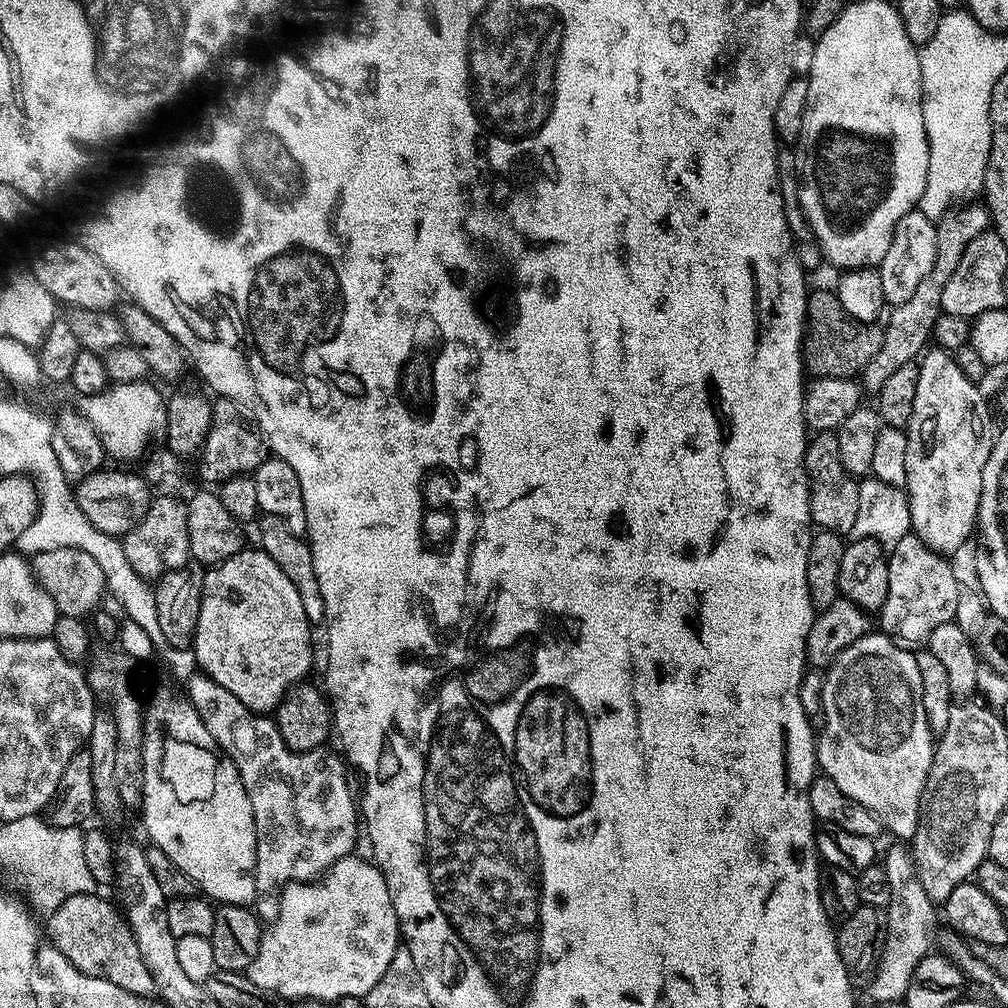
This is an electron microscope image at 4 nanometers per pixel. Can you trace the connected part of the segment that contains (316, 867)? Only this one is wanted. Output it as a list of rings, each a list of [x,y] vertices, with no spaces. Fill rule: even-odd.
[[[197,674],[190,677],[186,688],[186,699],[192,703],[194,710],[198,710],[202,726],[210,730],[210,738],[214,738],[214,742],[218,742],[220,749],[234,762],[240,771],[242,786],[246,786],[256,827],[254,911],[261,921],[271,922],[280,909],[280,894],[285,886],[293,882],[307,882],[321,875],[329,865],[338,862],[343,856],[353,855],[356,824],[358,828],[358,804],[352,801],[352,792],[348,789],[345,761],[339,755],[336,757],[328,746],[309,752],[291,752],[286,742],[282,742],[282,734],[271,715],[250,711],[245,704],[238,702],[238,698],[234,698],[234,694],[230,694],[230,690],[226,690],[226,686],[218,686],[218,682],[209,676]]]

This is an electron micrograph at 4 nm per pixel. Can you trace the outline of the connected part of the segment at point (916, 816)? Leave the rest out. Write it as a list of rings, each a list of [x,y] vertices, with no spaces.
[[[869,634],[858,638],[858,642],[846,646],[846,650],[842,650],[842,654],[838,654],[838,658],[832,663],[831,668],[823,673],[823,676],[824,685],[820,688],[820,704],[824,707],[824,729],[821,732],[819,729],[816,742],[816,763],[819,771],[828,776],[834,782],[834,786],[838,786],[838,790],[842,790],[842,794],[846,794],[846,798],[854,798],[854,802],[858,802],[866,810],[870,810],[875,816],[880,817],[881,825],[887,831],[889,828],[896,835],[897,841],[911,841],[920,821],[920,799],[924,793],[926,778],[930,774],[934,751],[934,734],[928,729],[926,710],[922,706],[922,678],[918,674],[918,662],[915,655],[907,647],[891,640],[889,636]]]

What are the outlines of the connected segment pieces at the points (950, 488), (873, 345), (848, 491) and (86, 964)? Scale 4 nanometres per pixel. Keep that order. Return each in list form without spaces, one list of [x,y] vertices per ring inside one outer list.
[[[943,350],[933,351],[925,351],[919,361],[918,391],[914,394],[914,410],[906,425],[906,491],[914,535],[922,538],[930,550],[949,554],[958,551],[971,536],[973,539],[977,531],[982,470],[986,470],[986,462],[992,453],[994,428],[992,432],[992,412],[980,393],[981,385],[970,382],[970,378],[958,370],[955,355]]]
[[[809,291],[808,315],[802,341],[802,359],[805,369],[813,377],[855,377],[864,371],[870,358],[874,358],[874,354],[878,354],[878,346],[882,346],[883,337],[884,330],[879,323],[867,324],[850,318],[850,314],[846,314],[846,310],[842,310],[842,302],[838,302],[835,291]]]
[[[835,431],[817,432],[807,441],[804,469],[808,475],[808,501],[813,525],[825,532],[851,533],[854,522],[858,522],[860,486],[857,477],[849,474],[838,458],[838,438]]]
[[[77,894],[66,898],[66,902],[58,906],[58,910],[47,913],[46,920],[48,920],[46,939],[78,972],[85,976],[93,976],[98,982],[105,980],[116,986],[122,986],[122,990],[135,996],[151,997],[155,993],[154,978],[150,978],[150,970],[146,970],[146,962],[142,954],[138,954],[138,942],[134,942],[134,934],[129,930],[127,921],[122,917],[121,911],[119,914],[115,906],[110,901],[103,900],[100,894]]]

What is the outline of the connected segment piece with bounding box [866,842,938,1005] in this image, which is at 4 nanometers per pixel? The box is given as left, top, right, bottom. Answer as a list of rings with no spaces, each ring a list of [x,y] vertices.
[[[893,843],[893,848],[888,853],[883,853],[882,863],[890,882],[890,902],[886,909],[886,942],[882,946],[880,961],[872,981],[866,986],[866,992],[873,996],[877,1005],[882,1002],[903,1001],[912,984],[912,975],[918,970],[918,962],[929,955],[934,944],[932,927],[938,924],[938,908],[922,890],[922,882],[916,873],[916,863],[912,861],[912,853],[903,843]]]

